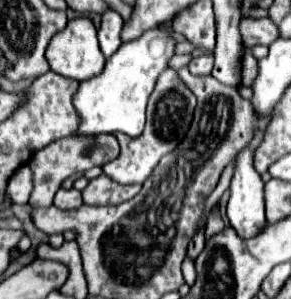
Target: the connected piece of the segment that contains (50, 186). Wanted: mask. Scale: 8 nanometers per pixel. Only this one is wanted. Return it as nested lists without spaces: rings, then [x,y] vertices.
[[[113,134],[69,136],[69,138],[61,138],[57,142],[51,142],[43,150],[39,150],[33,156],[33,160],[29,162],[29,166],[33,170],[33,184],[35,184],[29,204],[33,208],[49,208],[53,204],[53,196],[61,188],[63,180],[67,180],[69,176],[77,176],[93,166],[103,166],[103,164],[115,160],[117,156],[119,156],[119,142]]]

